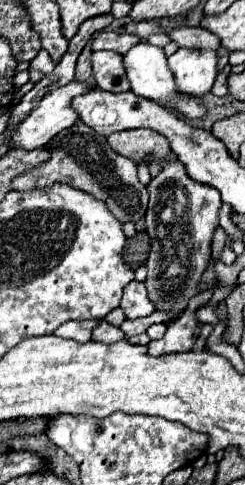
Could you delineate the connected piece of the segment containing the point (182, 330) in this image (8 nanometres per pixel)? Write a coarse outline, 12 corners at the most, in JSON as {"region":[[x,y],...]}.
{"region":[[200,292],[160,340],[148,344],[150,356],[188,352],[194,346],[194,310],[210,300]]}

